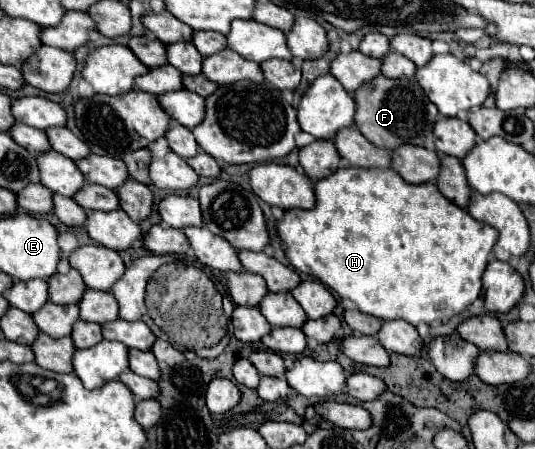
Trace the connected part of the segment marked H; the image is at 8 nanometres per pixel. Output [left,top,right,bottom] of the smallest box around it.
[275,167,497,325]

